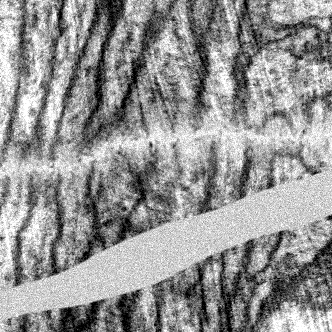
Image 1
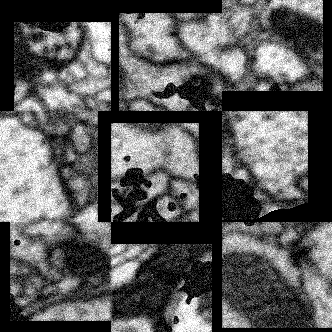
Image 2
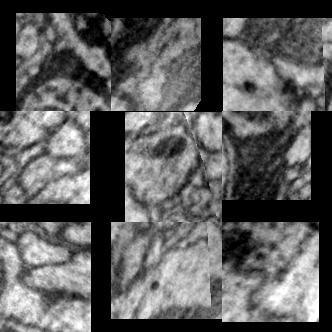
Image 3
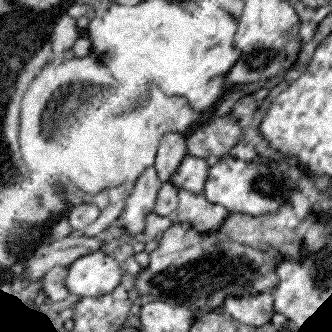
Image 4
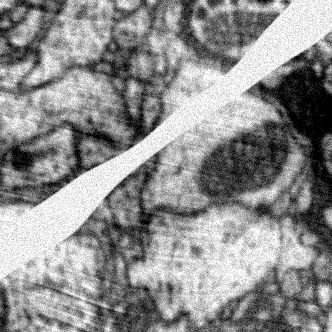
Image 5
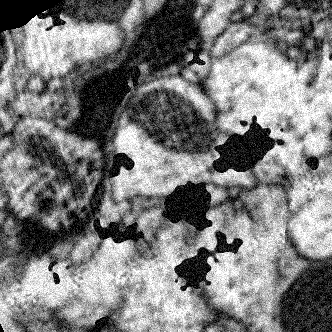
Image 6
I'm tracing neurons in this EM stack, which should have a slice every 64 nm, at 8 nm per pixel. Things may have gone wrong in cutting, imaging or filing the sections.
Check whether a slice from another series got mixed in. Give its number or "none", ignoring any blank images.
1

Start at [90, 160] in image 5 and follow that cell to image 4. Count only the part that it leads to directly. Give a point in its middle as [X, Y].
[188, 178]

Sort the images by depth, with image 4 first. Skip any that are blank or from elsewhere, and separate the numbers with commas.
4, 2, 3, 5, 6

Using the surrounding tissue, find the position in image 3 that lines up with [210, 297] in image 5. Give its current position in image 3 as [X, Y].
[291, 299]

